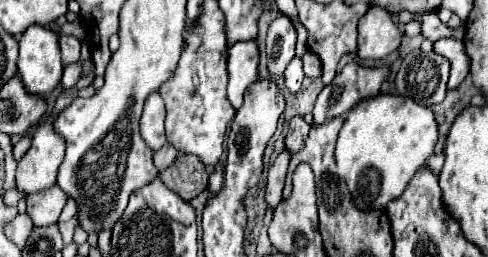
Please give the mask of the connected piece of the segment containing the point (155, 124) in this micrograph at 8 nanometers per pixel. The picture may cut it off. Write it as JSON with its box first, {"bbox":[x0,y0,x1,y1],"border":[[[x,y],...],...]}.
{"bbox":[140,92,166,152],"border":[[[152,92],[144,102],[144,112],[140,118],[140,134],[154,152],[166,144],[164,116],[166,116],[164,102],[158,92]]]}

